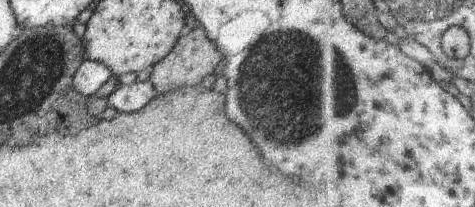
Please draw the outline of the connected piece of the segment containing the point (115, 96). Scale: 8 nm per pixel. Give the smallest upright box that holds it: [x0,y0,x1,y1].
[108,81,158,113]

